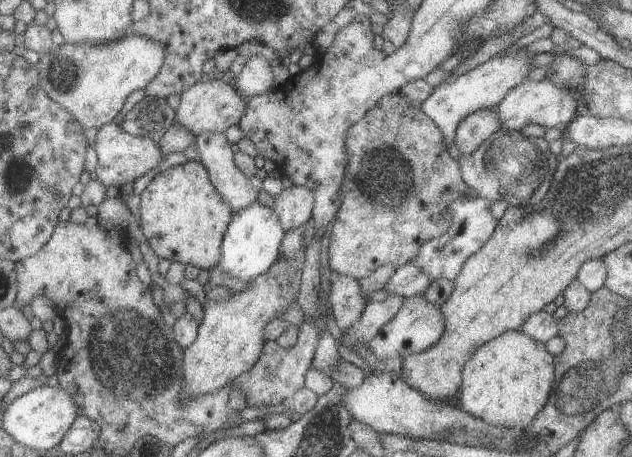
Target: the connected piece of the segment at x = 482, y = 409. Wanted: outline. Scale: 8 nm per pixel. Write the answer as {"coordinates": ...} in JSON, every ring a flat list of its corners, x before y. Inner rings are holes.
{"coordinates":[[509,330,501,335,498,335,495,339,489,340,486,344,483,344,476,352,472,358,469,358,463,368,463,384,462,384,462,396,461,402,463,404,462,408,467,413,472,413,475,417,483,418,483,421,491,422,492,425,501,427,510,427,525,429,527,426,536,418,536,415,545,407,548,402,548,397,552,392,552,385,555,379,555,356,550,354,546,350,546,346,543,342,534,340,530,338,527,334,524,334,520,330]]}

